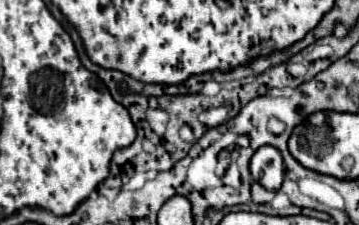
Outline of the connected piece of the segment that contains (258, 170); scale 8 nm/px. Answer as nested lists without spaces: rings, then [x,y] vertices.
[[[262,146],[254,152],[250,160],[252,178],[266,190],[278,190],[284,182],[284,162],[282,154],[274,146]]]

